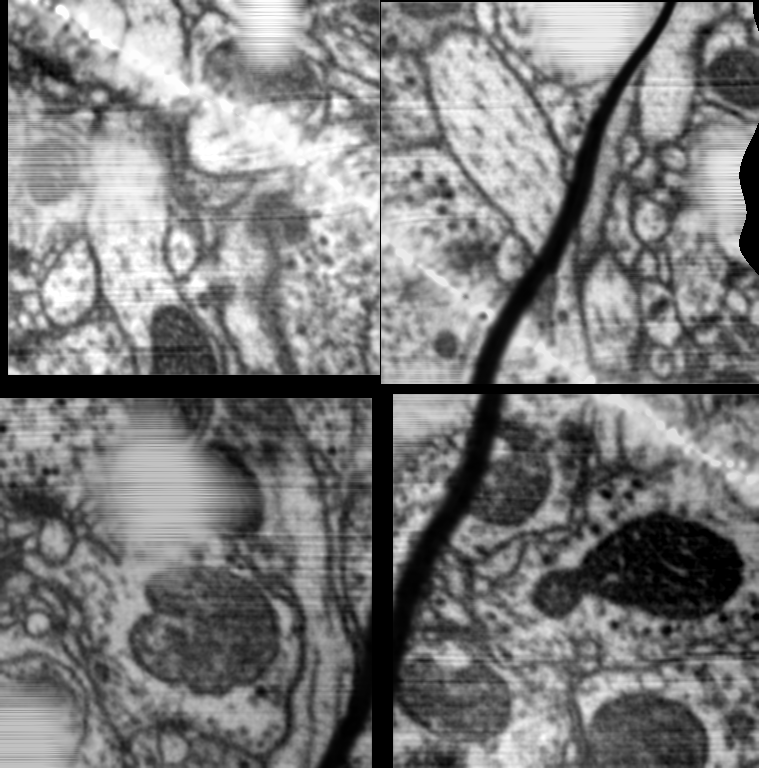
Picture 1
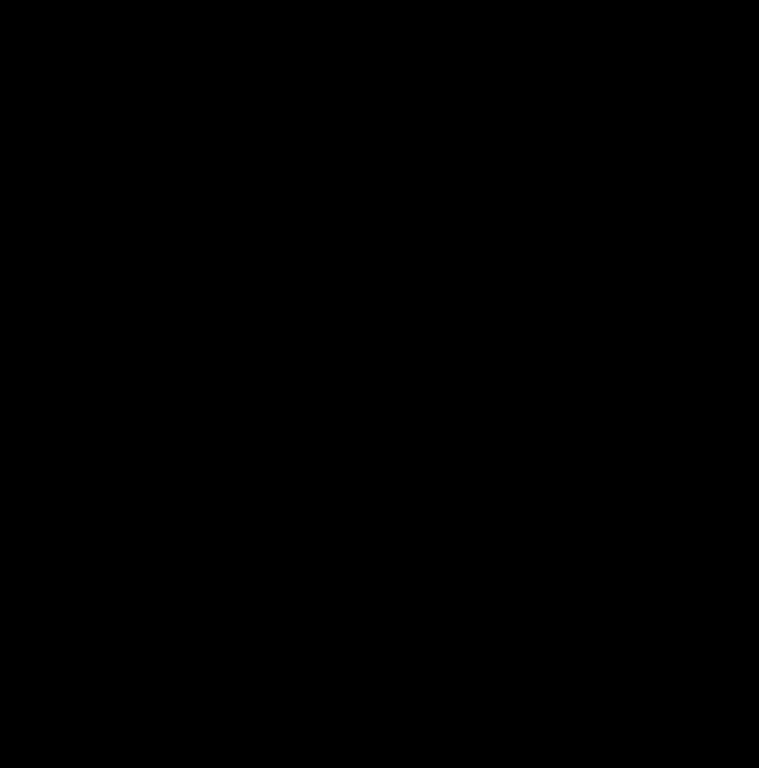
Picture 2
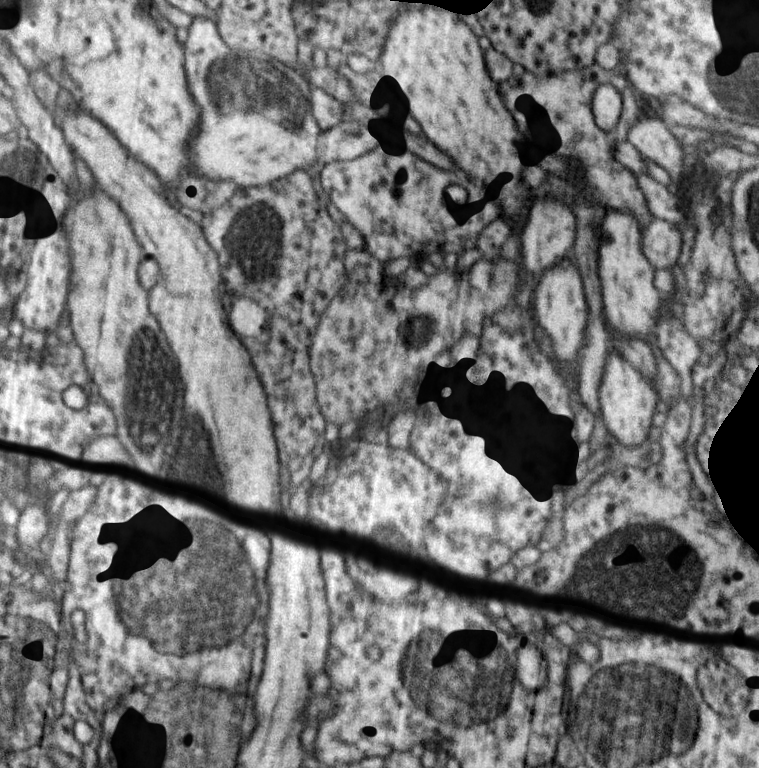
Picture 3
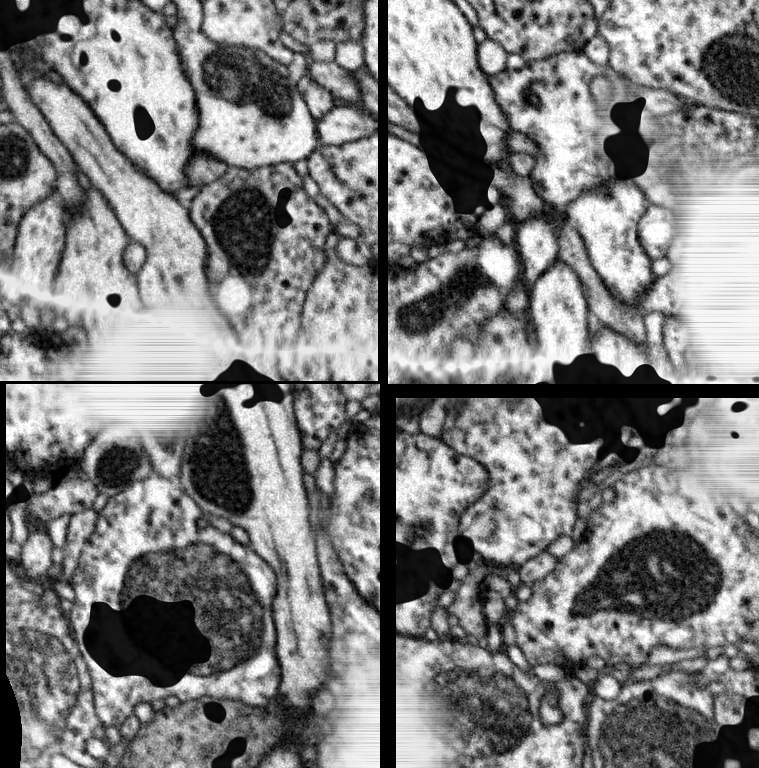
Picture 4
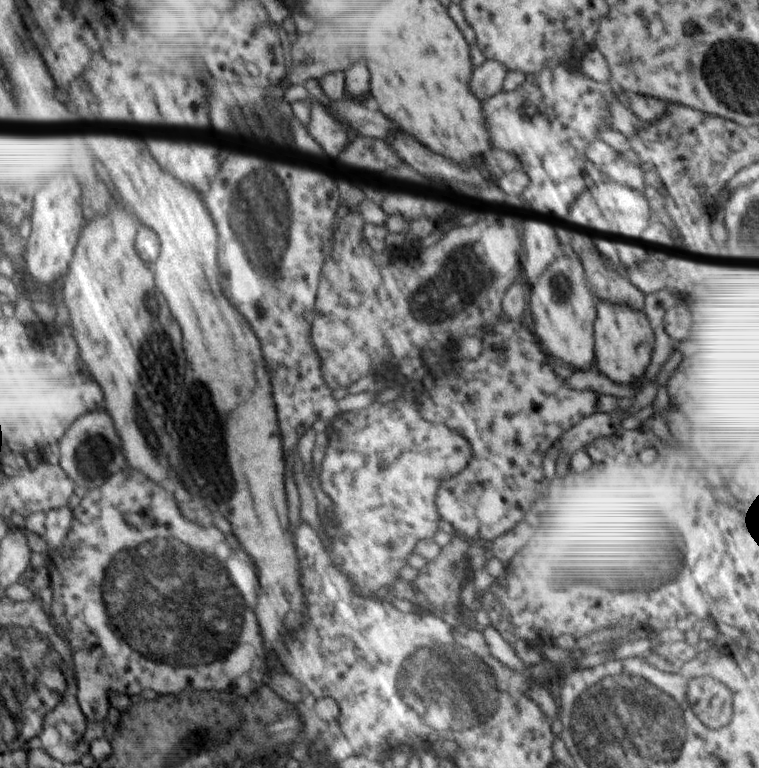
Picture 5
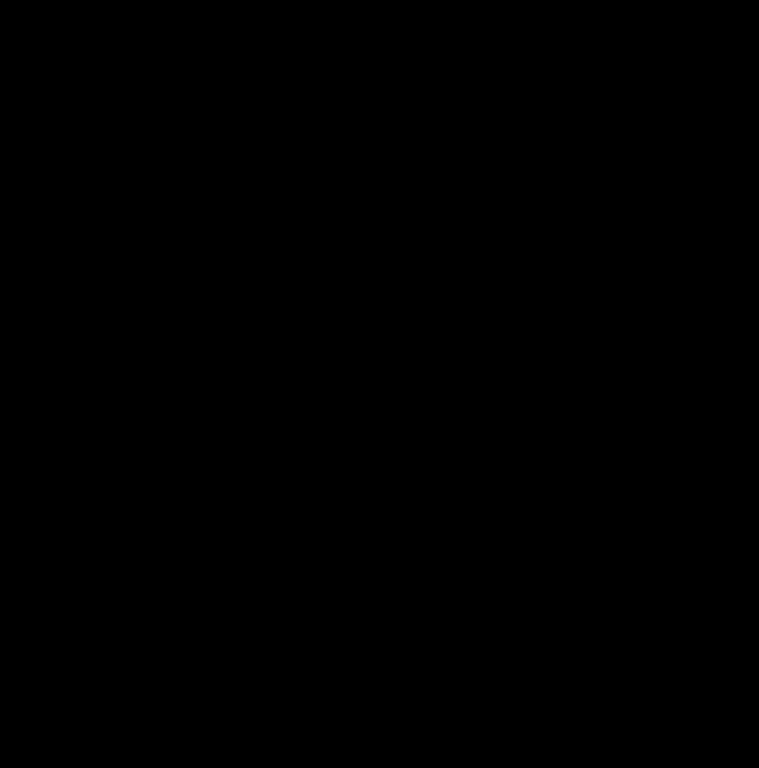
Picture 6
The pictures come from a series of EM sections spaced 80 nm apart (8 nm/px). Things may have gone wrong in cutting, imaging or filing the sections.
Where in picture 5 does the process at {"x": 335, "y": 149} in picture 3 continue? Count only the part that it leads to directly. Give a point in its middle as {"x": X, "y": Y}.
{"x": 364, "y": 154}

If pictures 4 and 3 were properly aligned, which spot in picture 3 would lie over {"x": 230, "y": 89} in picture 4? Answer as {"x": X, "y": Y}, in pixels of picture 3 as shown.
{"x": 241, "y": 101}

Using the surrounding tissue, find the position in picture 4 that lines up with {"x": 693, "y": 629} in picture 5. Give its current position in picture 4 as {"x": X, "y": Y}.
{"x": 719, "y": 651}

